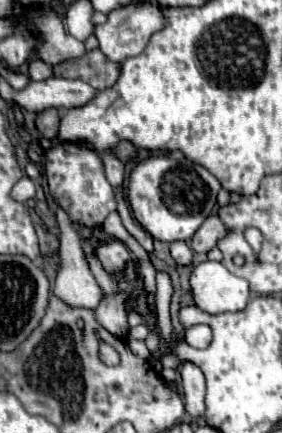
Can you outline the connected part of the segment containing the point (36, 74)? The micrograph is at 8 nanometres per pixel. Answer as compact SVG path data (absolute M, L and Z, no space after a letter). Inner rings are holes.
M32 61L30 63L30 79L32 81L44 81L52 75L52 67L42 63L42 61Z

